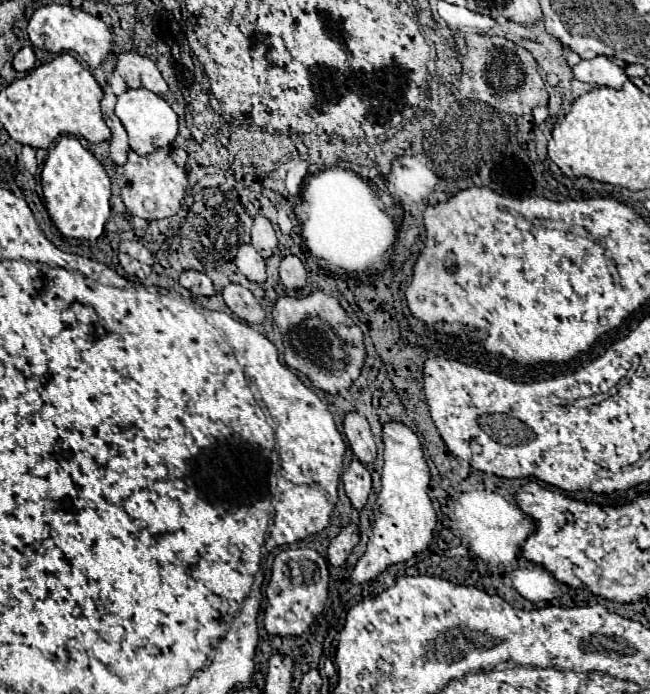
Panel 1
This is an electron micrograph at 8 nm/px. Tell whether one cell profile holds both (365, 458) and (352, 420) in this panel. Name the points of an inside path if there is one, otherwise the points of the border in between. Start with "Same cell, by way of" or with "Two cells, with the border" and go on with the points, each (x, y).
Same cell, by way of (363, 456)

